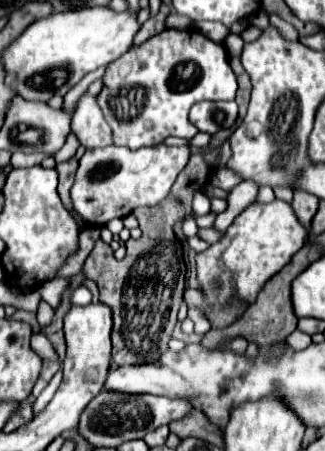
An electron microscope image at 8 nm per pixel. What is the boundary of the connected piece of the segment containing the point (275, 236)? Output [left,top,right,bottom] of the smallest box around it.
[196,199,308,305]

